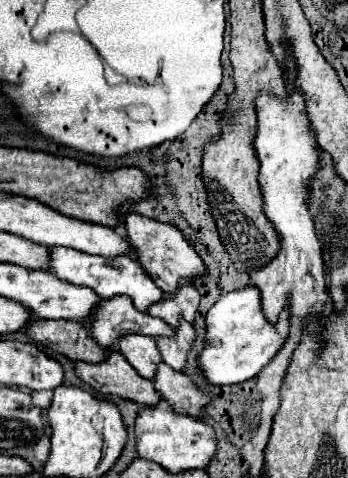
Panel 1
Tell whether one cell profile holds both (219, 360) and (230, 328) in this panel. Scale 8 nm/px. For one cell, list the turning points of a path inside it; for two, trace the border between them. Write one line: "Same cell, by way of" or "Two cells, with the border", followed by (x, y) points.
Same cell, by way of (230, 346)

